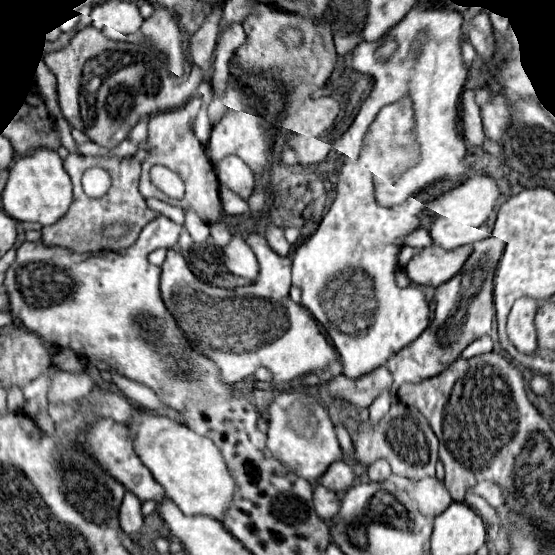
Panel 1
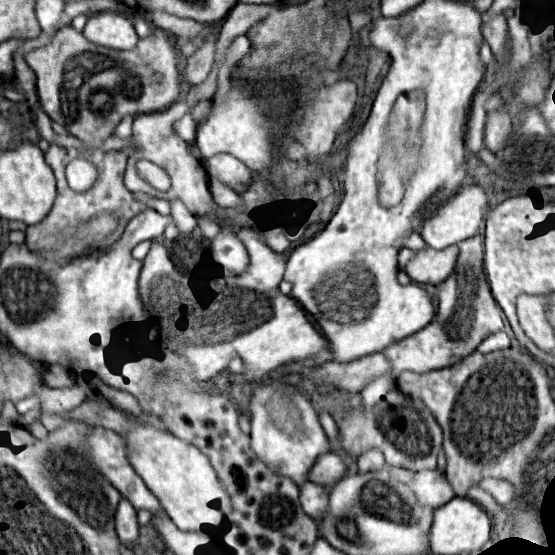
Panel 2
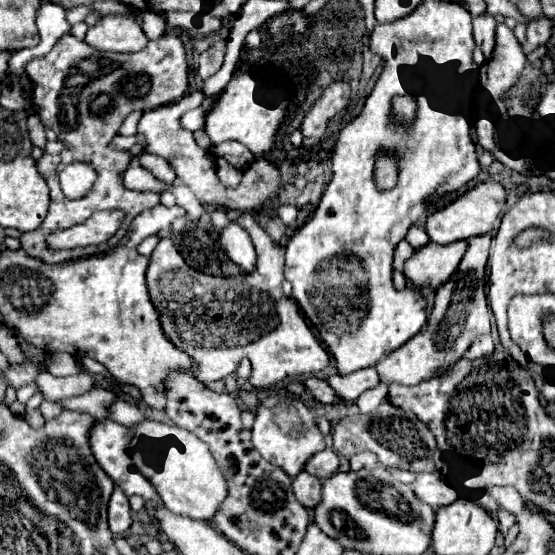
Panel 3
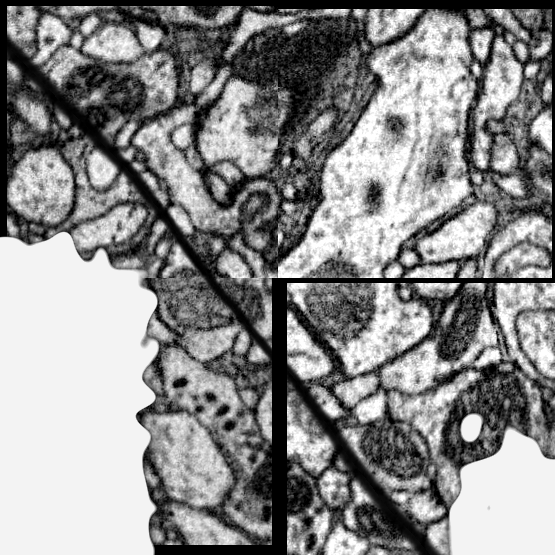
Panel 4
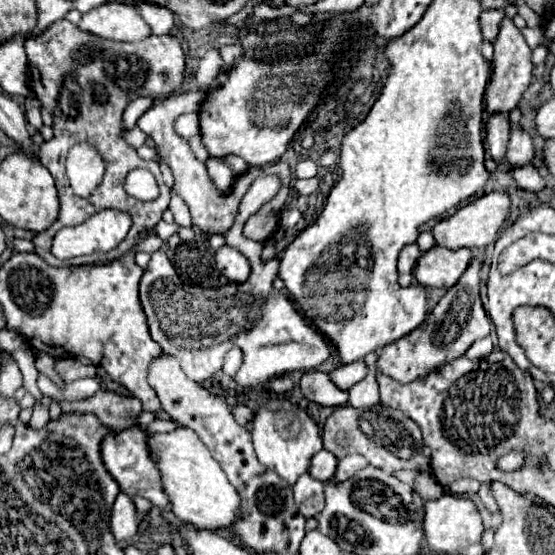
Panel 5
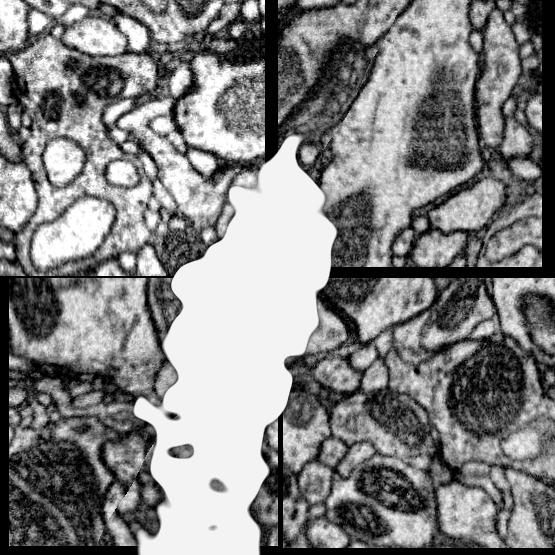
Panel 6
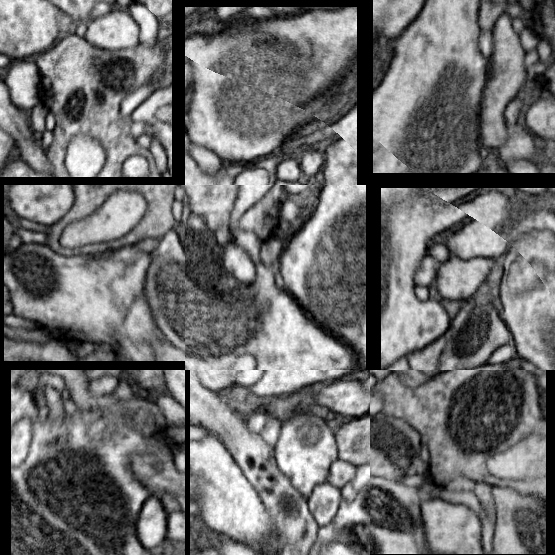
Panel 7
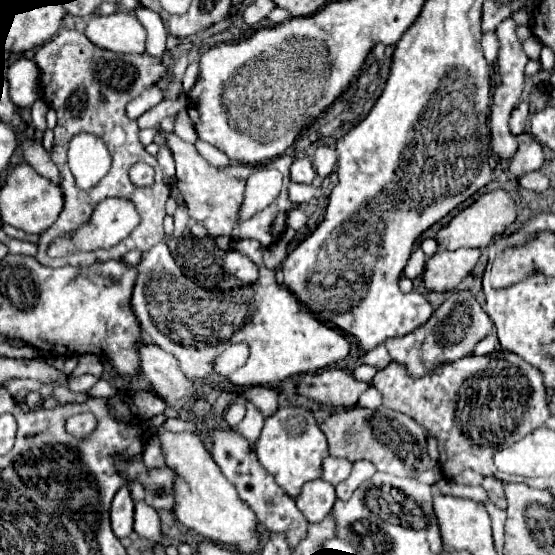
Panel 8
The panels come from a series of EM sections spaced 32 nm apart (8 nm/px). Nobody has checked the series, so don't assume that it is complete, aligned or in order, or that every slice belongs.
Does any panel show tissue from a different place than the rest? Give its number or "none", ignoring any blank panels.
none

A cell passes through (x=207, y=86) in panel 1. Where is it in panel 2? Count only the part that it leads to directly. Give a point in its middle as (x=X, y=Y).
(x=203, y=109)

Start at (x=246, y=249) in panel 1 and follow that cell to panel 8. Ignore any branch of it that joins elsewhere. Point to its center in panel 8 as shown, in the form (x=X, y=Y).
(x=237, y=264)

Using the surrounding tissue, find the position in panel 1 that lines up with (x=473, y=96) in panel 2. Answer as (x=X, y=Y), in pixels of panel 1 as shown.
(x=463, y=93)

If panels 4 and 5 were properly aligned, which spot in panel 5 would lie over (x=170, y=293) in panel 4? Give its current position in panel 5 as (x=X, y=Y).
(x=164, y=314)

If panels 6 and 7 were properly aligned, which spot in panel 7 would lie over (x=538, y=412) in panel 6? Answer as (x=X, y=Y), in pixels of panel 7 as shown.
(x=532, y=433)

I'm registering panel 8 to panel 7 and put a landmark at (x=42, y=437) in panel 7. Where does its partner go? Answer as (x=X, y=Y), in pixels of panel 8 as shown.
(x=26, y=430)

